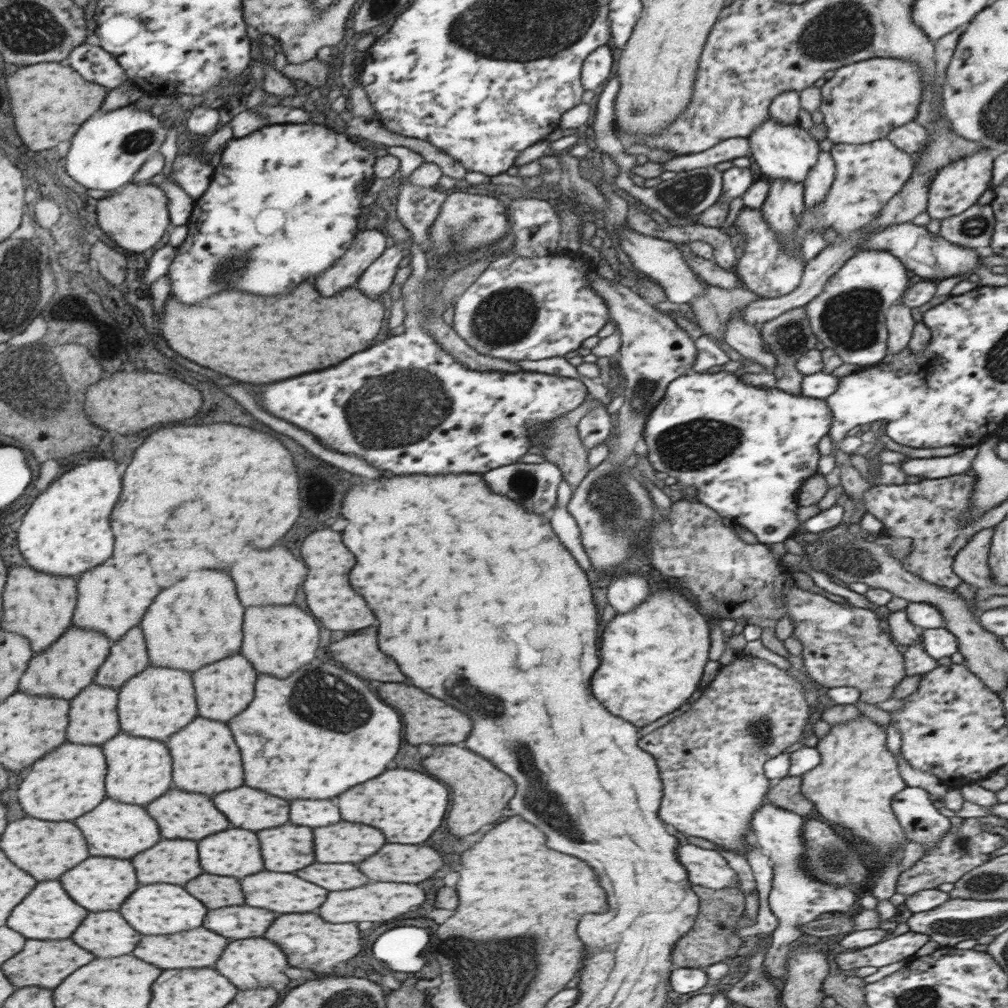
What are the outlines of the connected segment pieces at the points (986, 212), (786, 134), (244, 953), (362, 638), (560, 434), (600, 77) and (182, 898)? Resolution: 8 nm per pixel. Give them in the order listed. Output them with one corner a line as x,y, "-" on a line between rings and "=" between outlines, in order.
976,203
962,214
942,220
939,236
964,248
985,250
991,246
994,229
992,205
=
770,116
750,135
747,136
752,158
760,167
764,178
792,181
792,184
804,184
806,175
816,164
819,152
819,142
810,132
798,124
785,125
773,121
=
264,938
230,940
214,967
228,977
228,980
235,984
238,990
254,990
255,988
268,988
270,986
280,991
290,984
290,978
284,973
284,970
288,968
284,952
276,944
272,944
=
364,628
354,636
348,636
330,646
332,658
344,664
348,670
368,680
378,682
404,682
404,674
396,662
378,650
376,628
=
598,400
585,401
579,408
554,419
549,426
554,429
545,443
542,457
548,462
554,463
563,474
563,478
576,488
590,470
588,464
589,452
582,446
577,426
579,421
592,410
592,408
604,407
=
608,45
596,48
596,51
584,59
581,68
581,83
585,90
596,90
612,74
614,58
=
139,884
139,888
130,896
118,910
136,928
142,936
144,934
174,934
194,928
203,927
209,909
198,897
192,896
178,884

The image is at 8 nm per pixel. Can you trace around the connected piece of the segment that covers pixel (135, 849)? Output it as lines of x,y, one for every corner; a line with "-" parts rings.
106,798
94,811
86,812
74,824
83,831
92,856
111,856
112,858
134,859
136,855
155,846
162,838
158,822
140,804
124,804

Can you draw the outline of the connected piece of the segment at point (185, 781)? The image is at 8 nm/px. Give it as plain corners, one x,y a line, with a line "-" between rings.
197,715
182,731
178,731
164,742
170,749
171,756
176,756
176,788
184,788
184,792
200,792
214,798
220,792
242,786
240,752
226,724

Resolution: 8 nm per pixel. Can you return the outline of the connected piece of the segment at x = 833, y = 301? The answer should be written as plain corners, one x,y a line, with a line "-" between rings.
862,249
849,258
824,285
823,291
805,305
812,332
828,349
835,350
846,364
877,364
888,350
886,319
887,310
901,298
907,284
907,268
904,263
888,251

